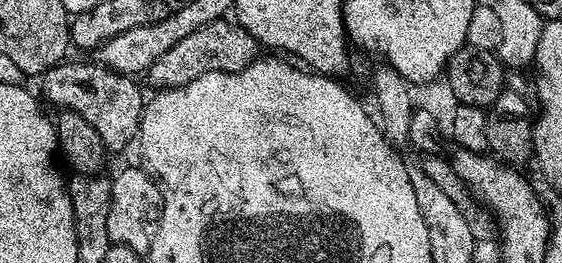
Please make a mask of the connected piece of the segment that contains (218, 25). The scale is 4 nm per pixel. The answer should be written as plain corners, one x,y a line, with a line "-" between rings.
218,18
205,28
197,28
197,32
189,32
185,40
177,40
165,56
157,56
154,64
145,72
145,78
148,78
153,85
159,86
160,91
172,90
178,86
189,84
197,80
197,76
205,76
209,72
224,70
225,72
237,72
243,70
251,62
256,61
261,54
261,45
258,40
240,26
235,20
227,18

